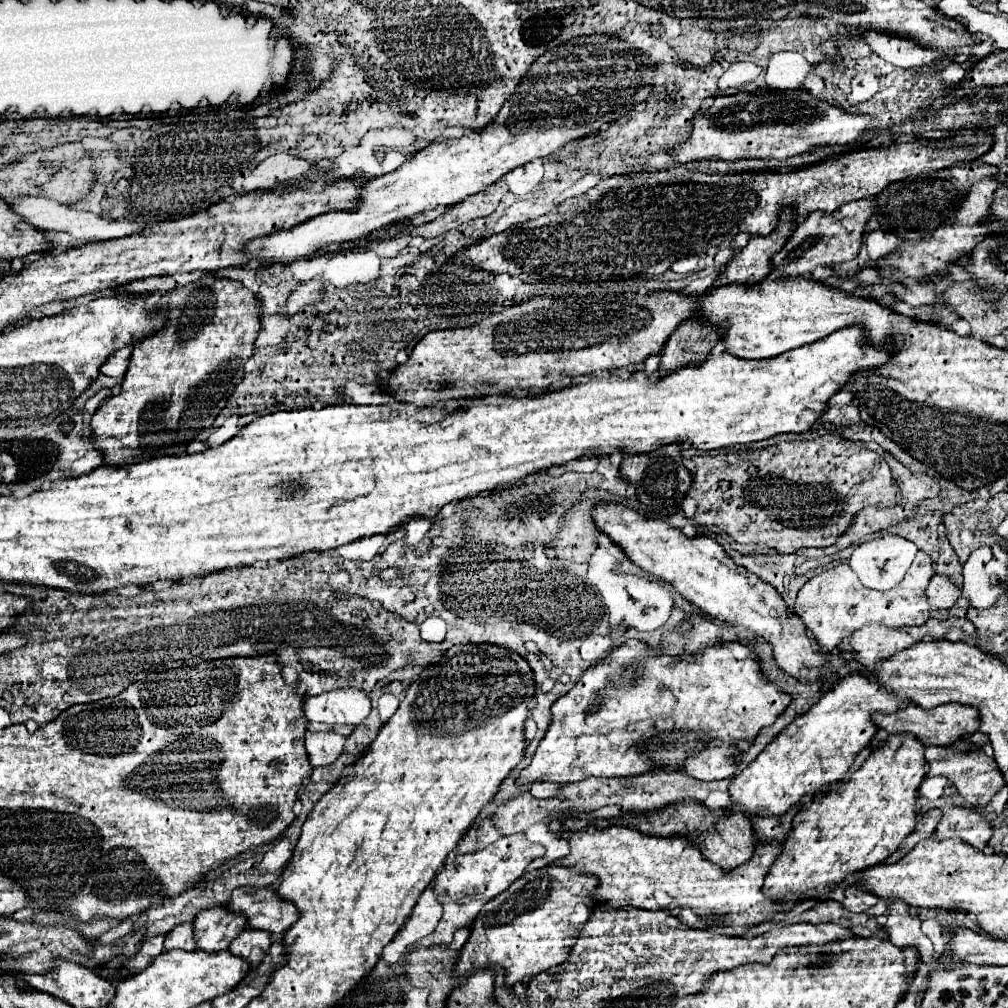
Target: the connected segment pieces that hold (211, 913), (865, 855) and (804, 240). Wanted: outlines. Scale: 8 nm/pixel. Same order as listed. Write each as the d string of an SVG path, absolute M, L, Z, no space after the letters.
M224 906L198 912L194 918L194 940L204 952L228 950L230 942L246 928L246 918Z
M912 734L888 736L886 744L874 748L872 754L862 762L862 766L854 770L848 782L832 788L794 816L792 830L782 844L782 852L776 864L772 864L768 874L764 876L764 894L776 900L784 900L792 892L816 892L814 900L822 902L824 896L848 882L848 878L864 872L868 866L874 866L896 852L916 826L916 790L922 782L922 776L926 774L924 764L924 746L918 738L914 738Z
M858 200L858 202L848 202L836 214L808 214L794 230L792 236L788 238L788 244L772 258L770 266L772 270L780 270L780 278L790 278L790 276L810 276L818 266L836 266L842 262L848 262L856 258L860 244L862 244L862 234L866 220L874 212L874 202L870 200Z

